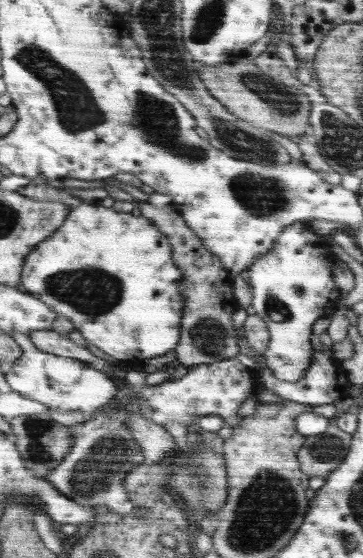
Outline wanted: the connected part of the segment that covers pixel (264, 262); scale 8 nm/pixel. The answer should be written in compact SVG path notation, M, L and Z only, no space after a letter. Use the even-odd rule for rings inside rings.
M306 222L292 223L282 229L272 251L262 255L248 270L252 307L266 323L269 343L264 351L266 367L284 382L302 379L312 363L315 348L311 343L312 326L318 319L331 317L340 305L342 293L334 284L332 265L335 256L322 247L321 236Z

